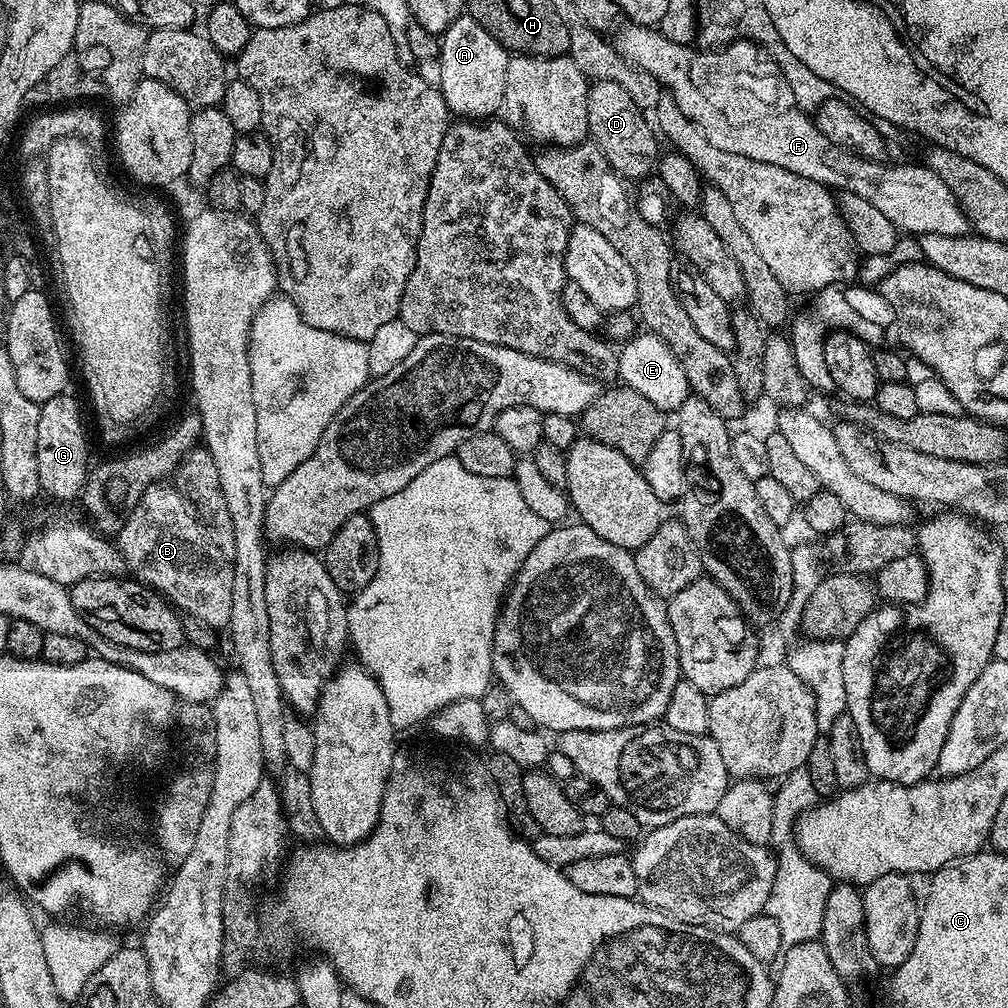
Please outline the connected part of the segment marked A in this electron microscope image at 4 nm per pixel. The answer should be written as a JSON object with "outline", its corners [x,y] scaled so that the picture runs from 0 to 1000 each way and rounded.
{"outline":[[[457,14],[437,36],[435,86],[452,117],[488,117],[497,110],[502,89],[505,51],[469,16]]]}

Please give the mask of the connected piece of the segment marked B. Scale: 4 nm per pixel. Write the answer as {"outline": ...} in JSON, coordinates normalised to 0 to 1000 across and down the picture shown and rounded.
{"outline":[[[152,482],[143,487],[141,505],[143,512],[128,511],[123,520],[123,537],[118,537],[119,547],[126,550],[126,564],[138,578],[148,581],[166,593],[180,608],[191,611],[206,623],[225,624],[228,617],[228,596],[232,593],[232,573],[227,553],[217,548],[209,536],[194,529],[196,516],[187,503],[187,497],[174,483]]]}

